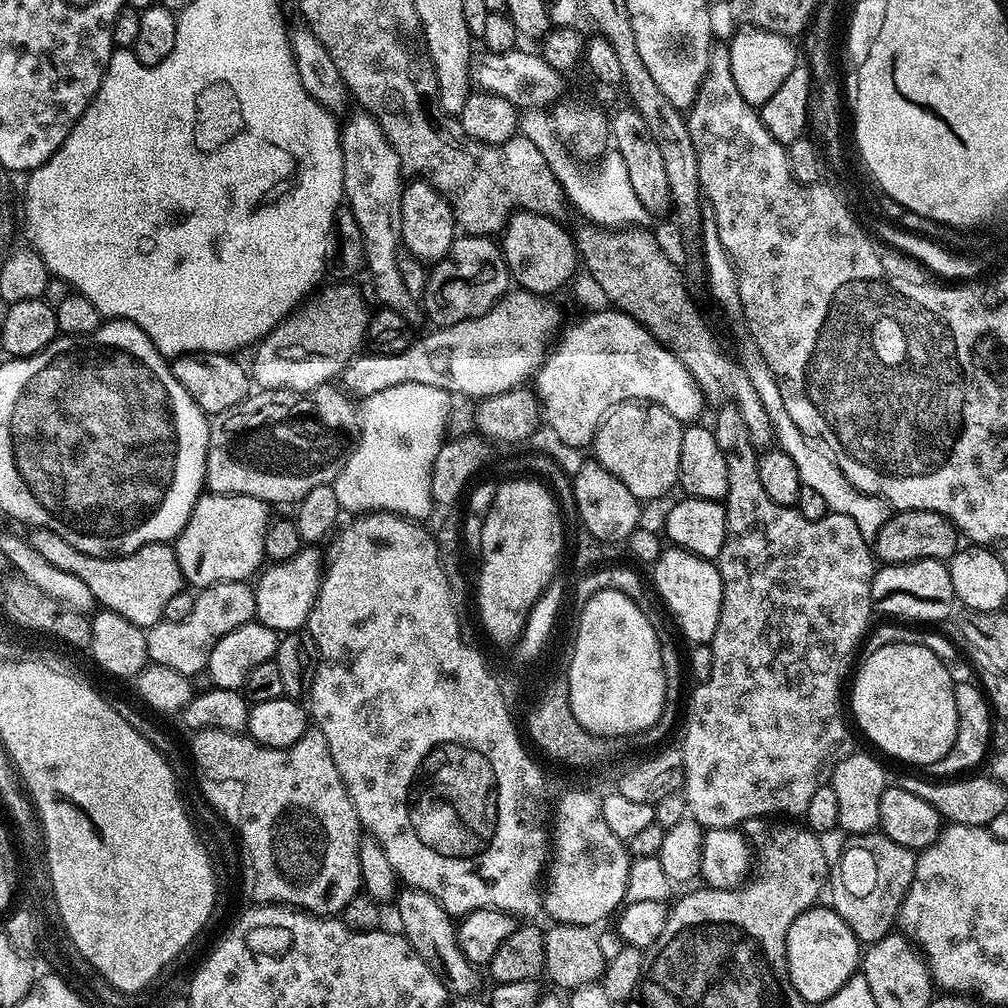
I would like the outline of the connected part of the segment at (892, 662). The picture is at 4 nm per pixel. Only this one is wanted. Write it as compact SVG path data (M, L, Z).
M880 644L864 660L856 681L852 684L852 712L860 728L885 752L908 764L927 766L938 762L954 746L958 729L958 710L954 706L956 684L949 665L943 664L926 646L913 644Z

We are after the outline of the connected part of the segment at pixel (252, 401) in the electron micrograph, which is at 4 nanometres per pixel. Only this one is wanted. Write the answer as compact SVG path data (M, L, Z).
M327 383L309 392L266 388L249 395L238 406L211 417L204 475L207 491L218 496L253 496L269 506L292 506L310 494L314 486L332 484L346 466L350 454L356 451L362 423L361 413L352 409L348 396L340 388L341 393L332 387L336 386Z

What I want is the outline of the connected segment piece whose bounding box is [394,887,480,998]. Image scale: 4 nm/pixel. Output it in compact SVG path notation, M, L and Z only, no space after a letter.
M405 887L397 895L394 907L400 915L399 931L409 946L422 958L422 962L426 962L430 970L434 970L438 982L442 982L442 986L453 997L471 997L475 993L472 991L480 984L480 976L476 973L479 971L477 965L469 962L466 954L462 954L458 946L457 925L453 917L449 916L446 909L433 896L417 888Z

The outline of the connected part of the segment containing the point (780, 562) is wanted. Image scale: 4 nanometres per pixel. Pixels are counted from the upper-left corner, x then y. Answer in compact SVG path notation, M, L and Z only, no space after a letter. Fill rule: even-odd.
M725 400L719 405L720 408L716 412L716 421L710 424L714 438L718 438L718 446L722 450L722 458L726 458L726 474L730 474L730 486L726 497L726 507L728 509L728 525L726 526L726 542L722 546L718 557L718 567L720 577L722 578L722 610L718 618L718 630L712 639L712 653L714 654L714 666L710 670L710 678L695 685L696 689L692 692L692 697L687 697L686 712L688 708L688 717L683 717L682 728L684 724L684 748L682 747L682 763L684 765L684 782L682 785L682 797L687 805L687 811L690 813L691 819L697 820L701 828L707 830L709 828L736 828L743 825L745 820L754 818L755 816L771 817L773 814L783 814L787 808L797 808L802 814L806 810L806 806L810 802L810 794L814 794L814 790L822 782L820 776L820 767L825 766L829 749L832 744L836 744L836 740L840 740L840 724L846 720L846 712L840 709L840 687L844 684L844 675L848 672L848 663L852 660L852 655L856 652L856 647L860 644L860 639L864 636L864 631L868 628L868 623L874 617L874 605L872 602L872 579L876 576L878 567L877 561L874 559L873 549L870 547L870 542L866 538L862 538L862 530L858 530L858 526L854 526L854 518L846 518L846 514L838 514L837 512L829 512L827 516L811 520L802 515L794 506L787 508L786 506L778 506L778 502L772 501L766 495L766 489L762 487L762 482L758 478L758 462L760 461L758 450L750 442L750 434L746 431L746 421L742 419L742 414L738 414L738 406L733 400Z

